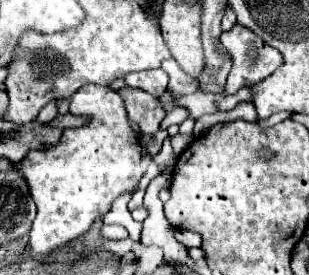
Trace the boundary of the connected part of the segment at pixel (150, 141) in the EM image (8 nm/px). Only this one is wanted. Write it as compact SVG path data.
M160 129L158 133L154 133L154 135L142 135L140 137L140 141L142 141L142 145L144 145L144 149L146 149L146 153L150 155L150 157L154 157L158 151L160 151L160 147L162 147L162 141L168 137L168 133L164 131L164 129Z

